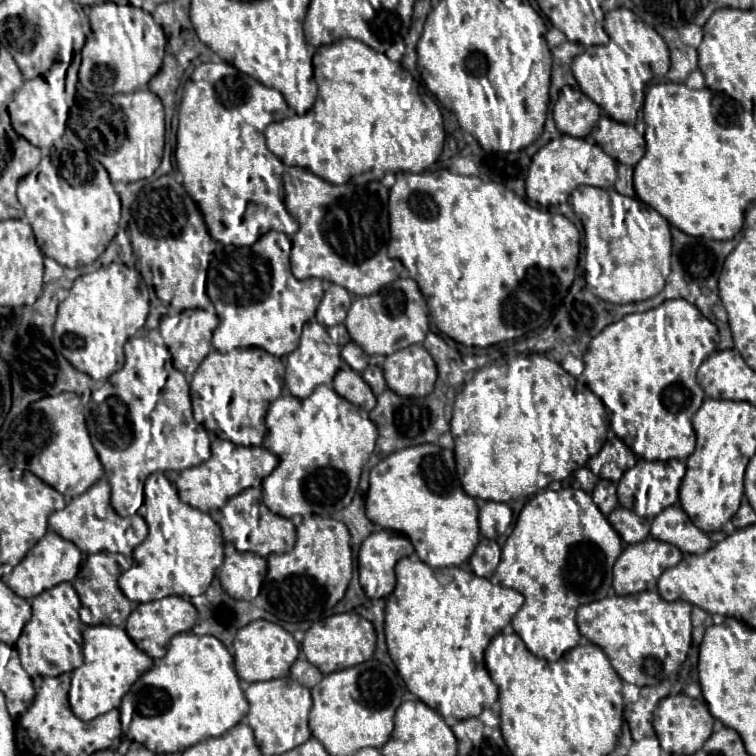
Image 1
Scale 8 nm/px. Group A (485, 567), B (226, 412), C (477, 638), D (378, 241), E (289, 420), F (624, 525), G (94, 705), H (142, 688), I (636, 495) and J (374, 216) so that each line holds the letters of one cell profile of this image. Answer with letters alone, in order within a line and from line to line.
A
B
C
D J
E
F
G
H
I

